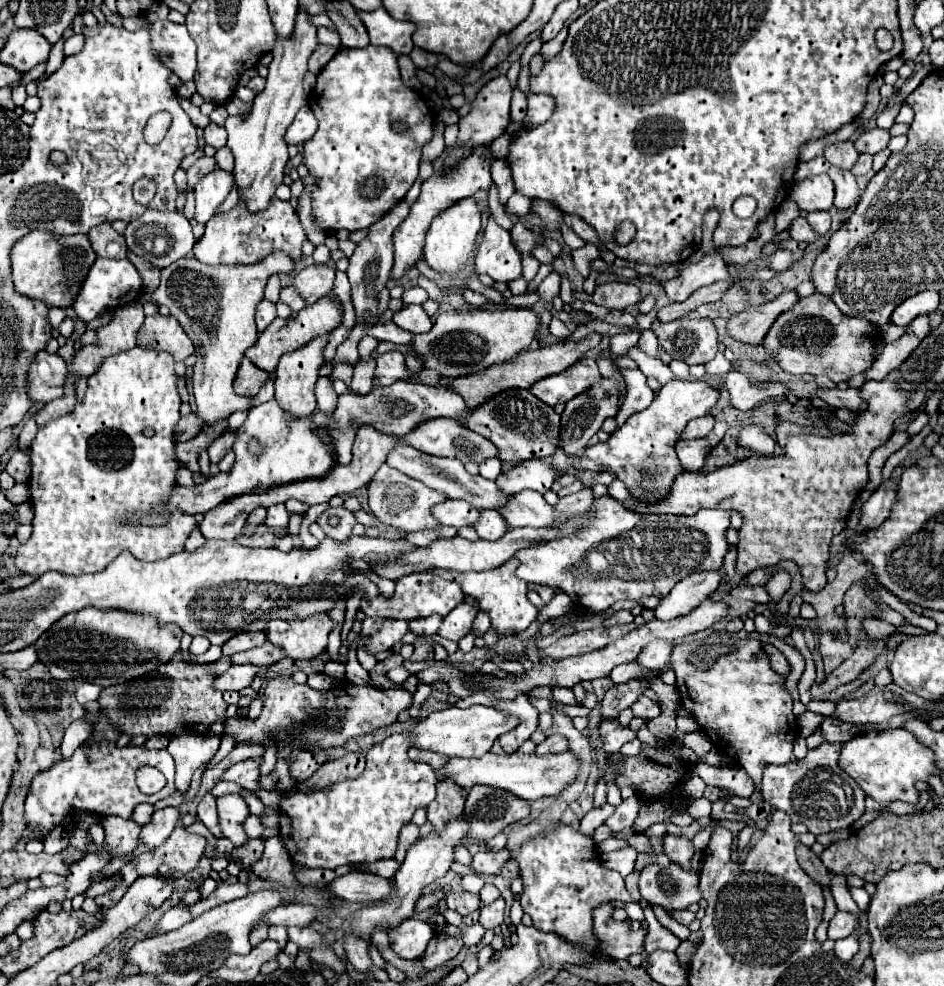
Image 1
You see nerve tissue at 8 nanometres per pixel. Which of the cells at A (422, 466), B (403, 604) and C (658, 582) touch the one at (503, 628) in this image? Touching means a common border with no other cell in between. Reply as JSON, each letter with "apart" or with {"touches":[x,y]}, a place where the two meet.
{"A":"apart","B":{"touches":[459,586]},"C":{"touches":[516,570]}}

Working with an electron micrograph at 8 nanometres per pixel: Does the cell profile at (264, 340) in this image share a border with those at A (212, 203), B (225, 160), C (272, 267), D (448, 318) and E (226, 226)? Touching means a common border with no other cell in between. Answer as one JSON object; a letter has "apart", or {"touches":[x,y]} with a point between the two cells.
{"A":"apart","B":"apart","C":{"touches":[251,345]},"D":"apart","E":"apart"}

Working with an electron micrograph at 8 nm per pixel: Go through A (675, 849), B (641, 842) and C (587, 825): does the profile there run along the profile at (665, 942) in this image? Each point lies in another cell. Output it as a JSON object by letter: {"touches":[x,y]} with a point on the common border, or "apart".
{"A":"apart","B":"apart","C":"apart"}

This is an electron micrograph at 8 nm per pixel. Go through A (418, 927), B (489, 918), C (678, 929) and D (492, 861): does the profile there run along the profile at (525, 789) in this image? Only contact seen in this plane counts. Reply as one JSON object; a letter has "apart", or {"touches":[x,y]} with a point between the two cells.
{"A":"apart","B":"apart","C":"apart","D":"apart"}

